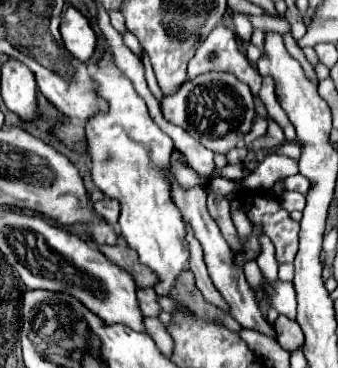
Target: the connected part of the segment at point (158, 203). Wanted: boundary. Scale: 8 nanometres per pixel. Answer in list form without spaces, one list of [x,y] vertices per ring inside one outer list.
[[[106,55],[98,61],[98,69],[92,73],[94,81],[98,81],[98,93],[110,103],[110,111],[106,115],[96,115],[86,123],[86,139],[88,149],[92,155],[92,179],[96,187],[106,195],[120,203],[120,221],[118,229],[122,239],[138,253],[138,259],[142,265],[146,265],[150,271],[156,273],[158,281],[154,285],[156,295],[172,297],[174,283],[178,283],[178,277],[182,271],[190,269],[190,249],[186,241],[186,225],[182,221],[180,211],[170,199],[170,187],[166,181],[164,167],[170,165],[170,153],[172,153],[172,139],[154,123],[154,119],[148,113],[148,107],[144,99],[134,91],[132,83],[122,77],[122,73],[110,63],[112,55]]]

